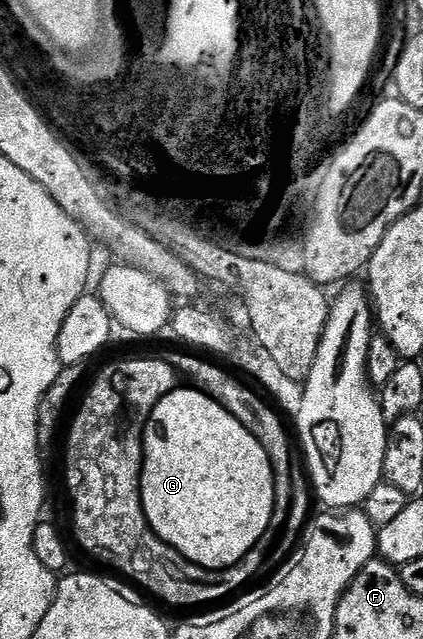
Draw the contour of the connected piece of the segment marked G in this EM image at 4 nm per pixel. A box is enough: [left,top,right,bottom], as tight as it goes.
[142,388,276,570]

